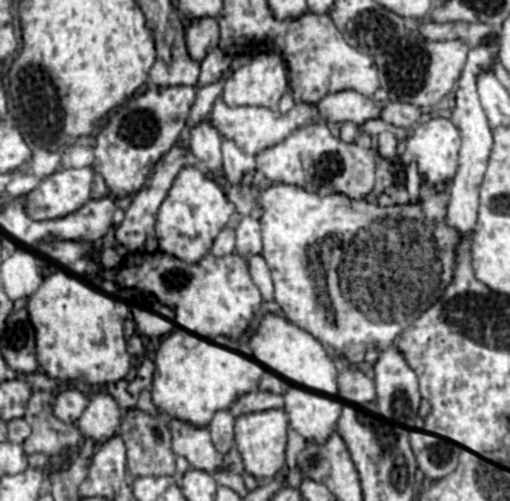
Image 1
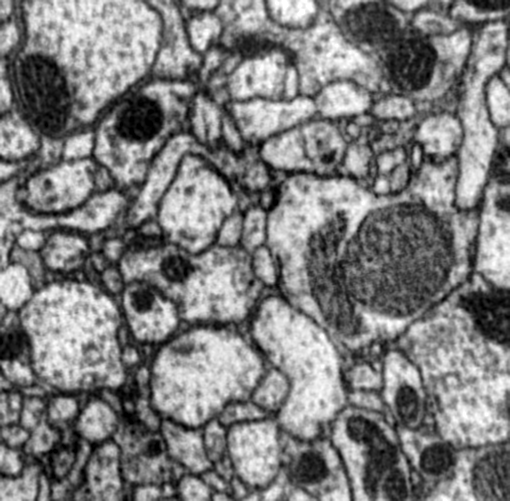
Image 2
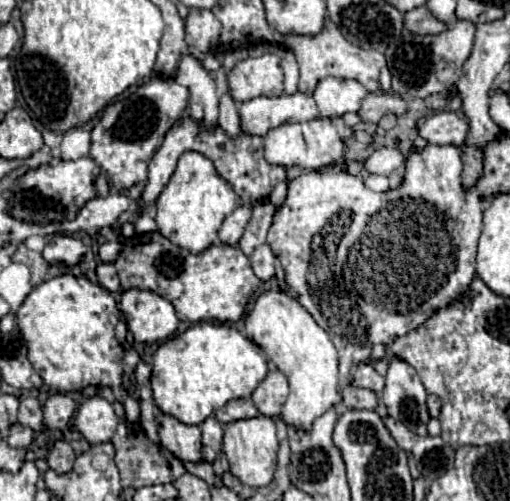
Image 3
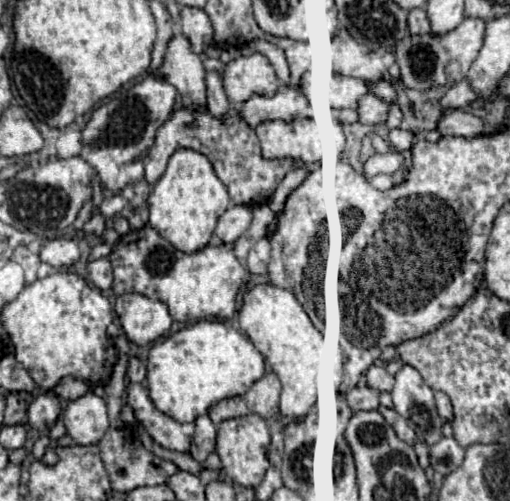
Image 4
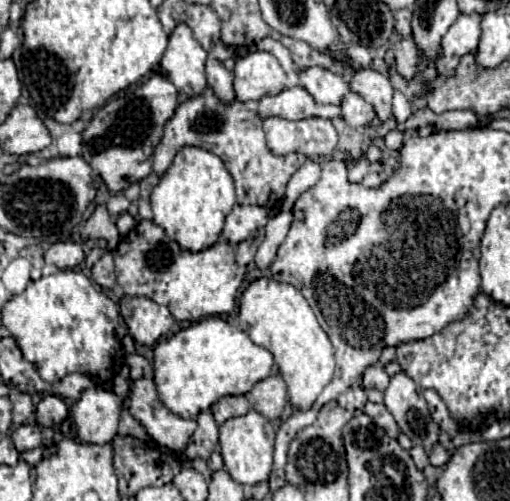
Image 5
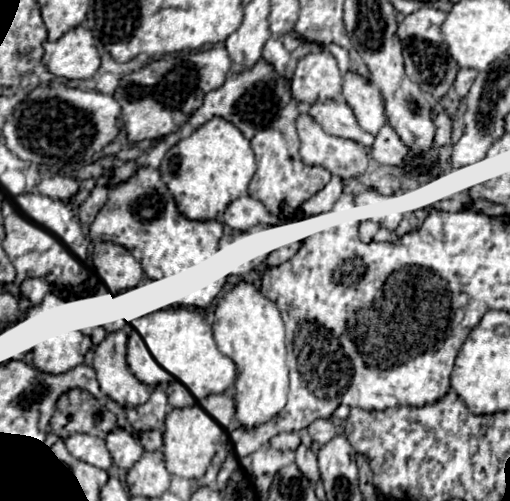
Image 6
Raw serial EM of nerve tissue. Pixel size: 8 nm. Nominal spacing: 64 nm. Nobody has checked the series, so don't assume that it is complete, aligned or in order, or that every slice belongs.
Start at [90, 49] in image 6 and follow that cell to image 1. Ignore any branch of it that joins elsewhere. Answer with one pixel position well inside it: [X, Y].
[5, 151]

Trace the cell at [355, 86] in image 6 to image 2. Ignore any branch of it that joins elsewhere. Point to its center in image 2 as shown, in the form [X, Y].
[340, 100]

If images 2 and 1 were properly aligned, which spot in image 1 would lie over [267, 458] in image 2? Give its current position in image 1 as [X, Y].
[273, 447]

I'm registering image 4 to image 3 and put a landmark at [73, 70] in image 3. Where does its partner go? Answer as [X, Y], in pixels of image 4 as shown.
[66, 70]

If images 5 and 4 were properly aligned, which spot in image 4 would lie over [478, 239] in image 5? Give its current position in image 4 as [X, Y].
[485, 239]

